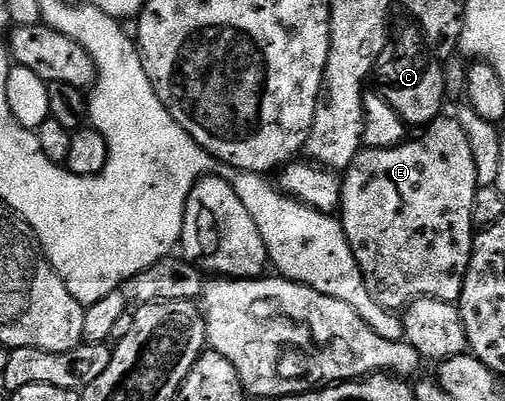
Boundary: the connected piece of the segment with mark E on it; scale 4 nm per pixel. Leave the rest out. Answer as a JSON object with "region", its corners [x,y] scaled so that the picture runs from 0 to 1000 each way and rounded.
{"region":[[[889,284],[857,299],[838,329],[844,332],[830,349],[812,344],[782,369],[725,369],[709,382],[675,441],[673,546],[689,613],[697,613],[729,733],[782,783],[836,738],[889,758],[907,751],[939,621],[943,561],[935,514],[950,461],[927,334],[919,334],[919,314]]]}

